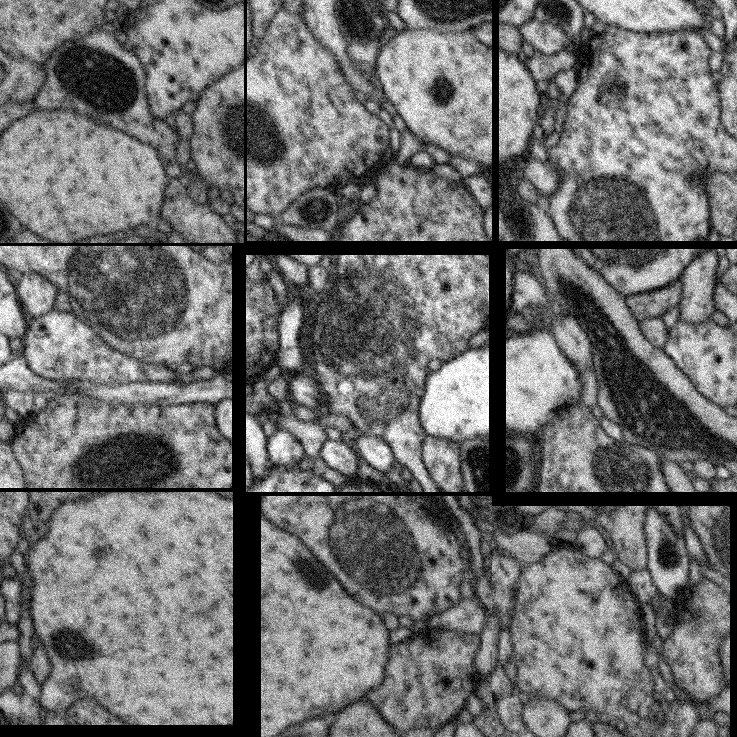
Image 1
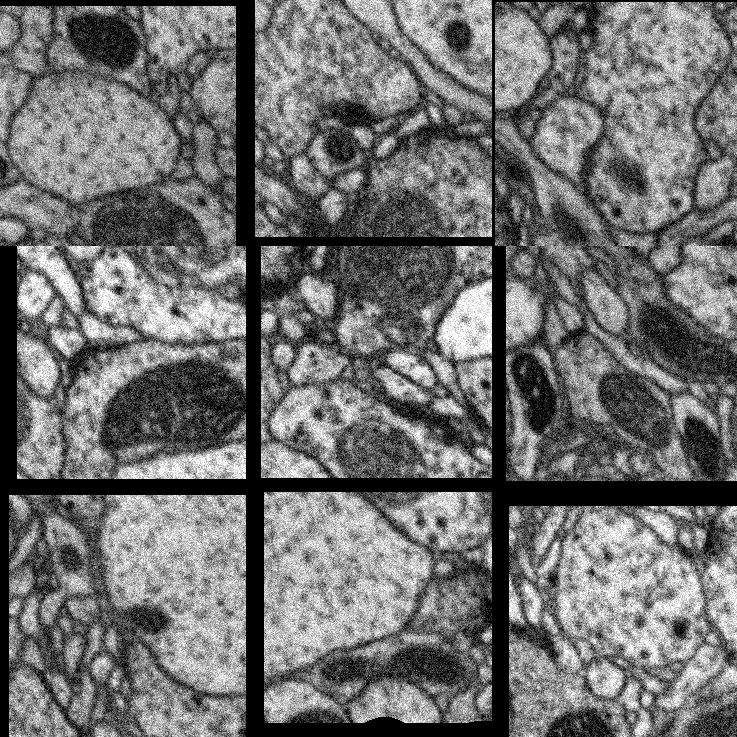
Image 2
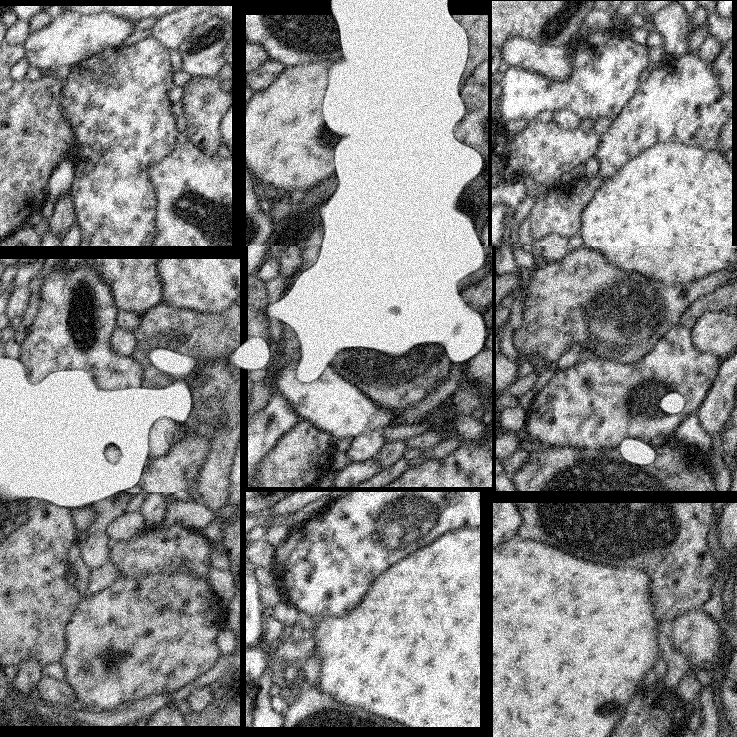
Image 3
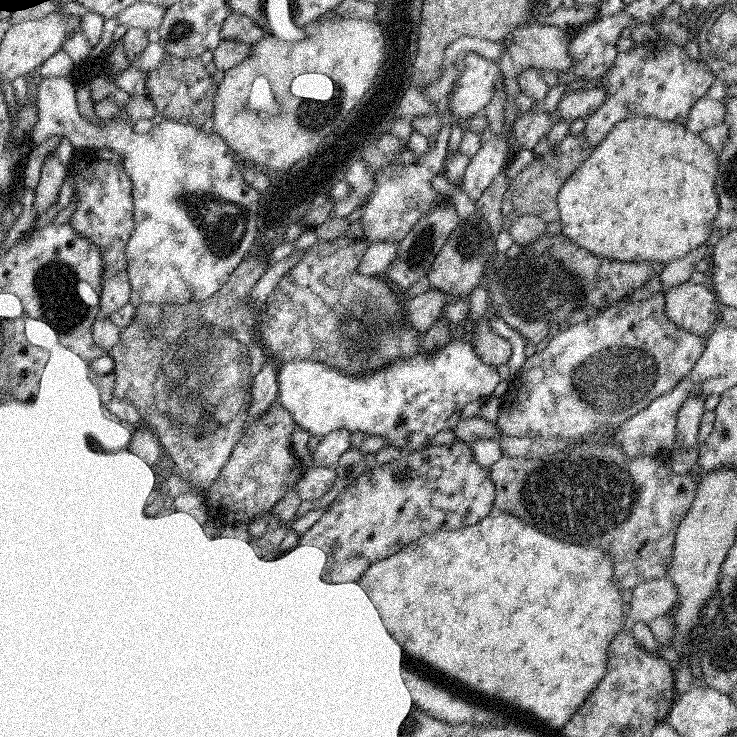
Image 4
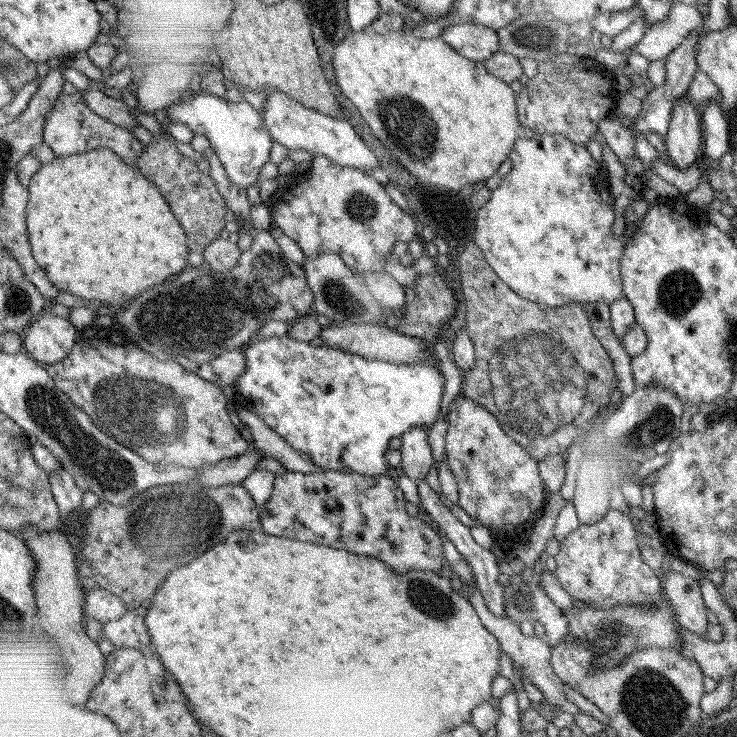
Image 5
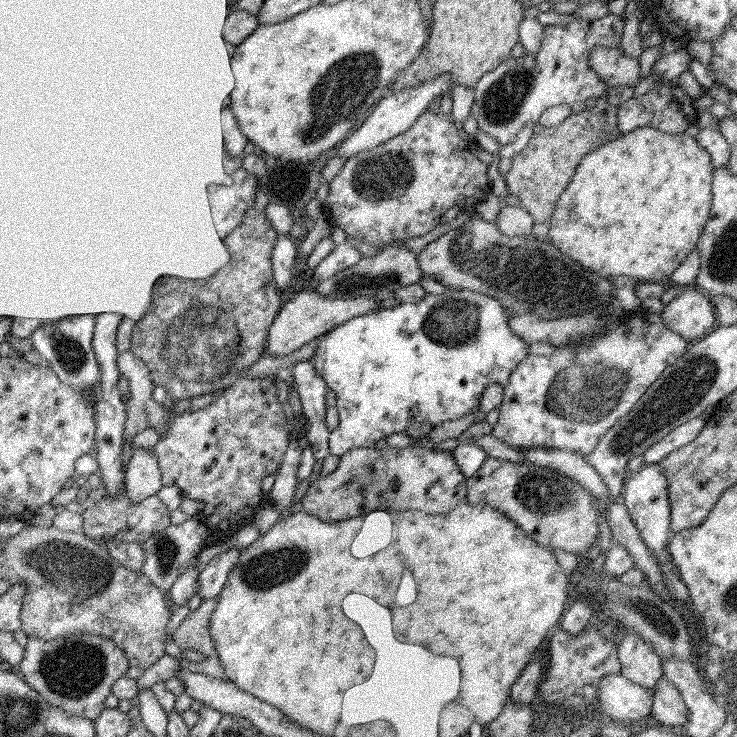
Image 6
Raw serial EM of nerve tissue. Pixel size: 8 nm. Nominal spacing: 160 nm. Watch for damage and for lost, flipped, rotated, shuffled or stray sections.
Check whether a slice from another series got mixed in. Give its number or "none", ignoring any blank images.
none

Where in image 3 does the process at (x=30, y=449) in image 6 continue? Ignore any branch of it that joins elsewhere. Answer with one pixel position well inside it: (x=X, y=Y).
(x=28, y=603)

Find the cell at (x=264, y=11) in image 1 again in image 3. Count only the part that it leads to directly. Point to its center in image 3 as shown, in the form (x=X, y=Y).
(x=554, y=61)

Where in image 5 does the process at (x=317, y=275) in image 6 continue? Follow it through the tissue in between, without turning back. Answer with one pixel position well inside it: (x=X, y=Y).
(x=383, y=289)

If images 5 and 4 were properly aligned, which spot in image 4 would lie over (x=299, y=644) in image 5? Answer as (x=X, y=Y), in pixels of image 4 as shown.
(x=446, y=639)

